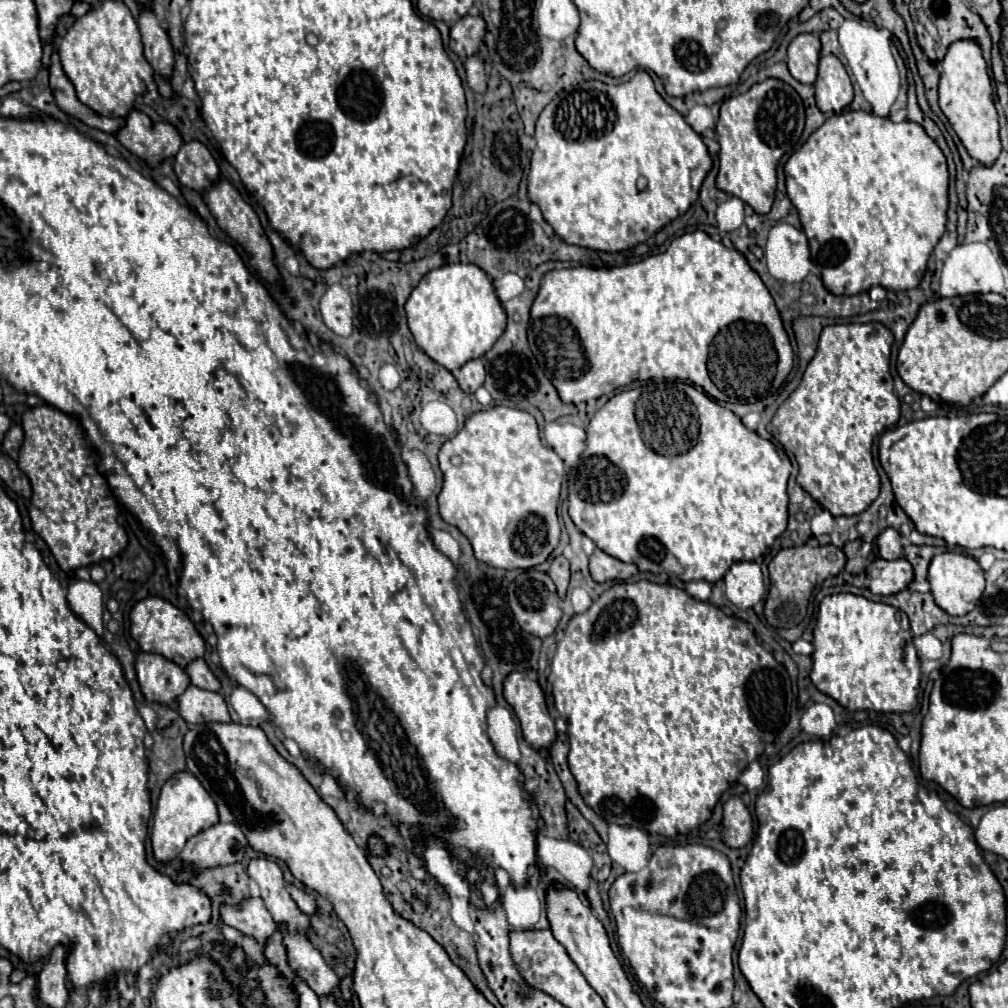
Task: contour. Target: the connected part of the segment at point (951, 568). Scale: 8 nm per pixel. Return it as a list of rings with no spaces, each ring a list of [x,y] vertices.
[[[946,551],[937,554],[929,564],[929,584],[933,600],[939,608],[943,608],[951,616],[965,616],[971,612],[983,594],[985,588],[985,576],[979,566],[979,562],[962,552]]]

